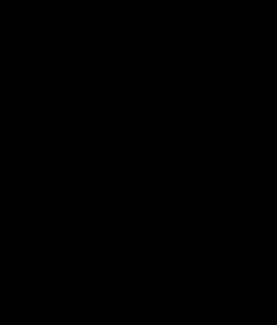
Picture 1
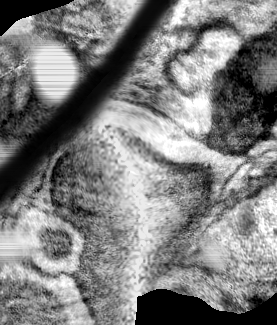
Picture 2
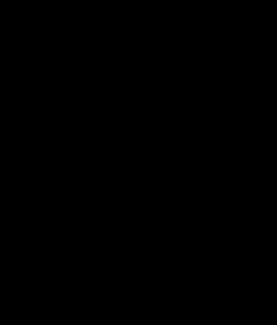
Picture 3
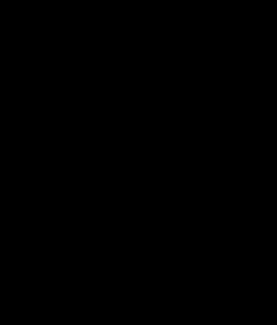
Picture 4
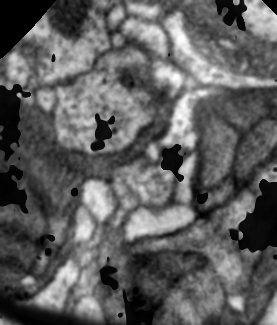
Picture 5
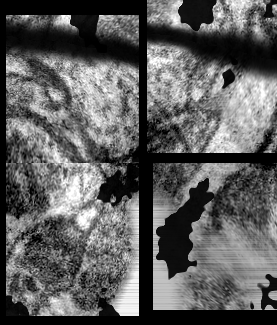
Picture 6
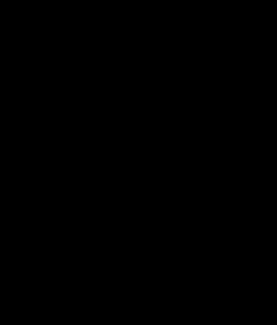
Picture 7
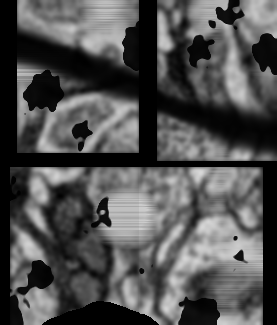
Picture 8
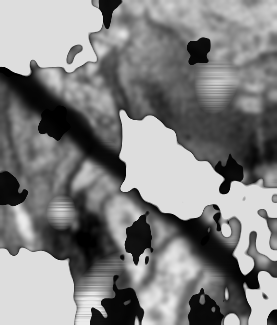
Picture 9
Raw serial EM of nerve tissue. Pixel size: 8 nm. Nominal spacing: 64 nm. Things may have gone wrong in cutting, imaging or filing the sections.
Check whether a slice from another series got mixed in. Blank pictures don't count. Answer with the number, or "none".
6

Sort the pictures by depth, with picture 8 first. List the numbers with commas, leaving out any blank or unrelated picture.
8, 2, 9, 5

